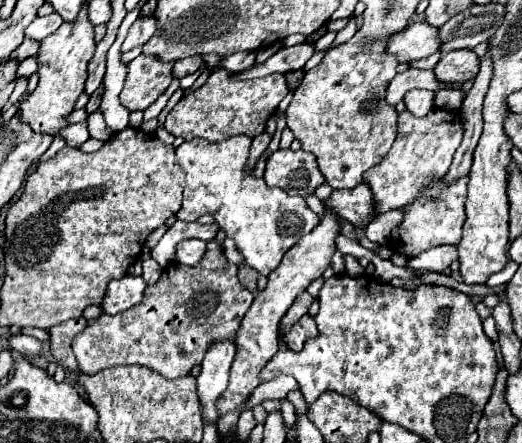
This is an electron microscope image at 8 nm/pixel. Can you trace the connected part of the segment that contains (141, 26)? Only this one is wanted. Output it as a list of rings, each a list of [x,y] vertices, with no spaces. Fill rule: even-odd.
[[[138,16],[138,20],[130,26],[130,32],[122,44],[122,54],[136,48],[136,46],[144,46],[152,34],[156,32],[156,18],[144,18],[144,16]]]

